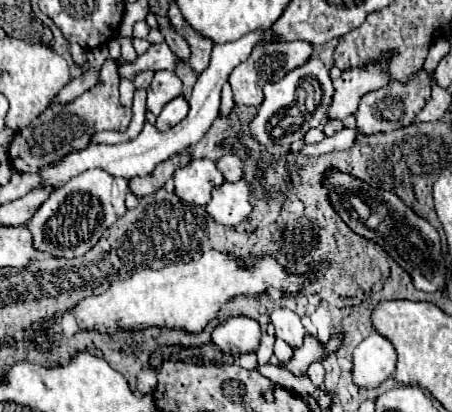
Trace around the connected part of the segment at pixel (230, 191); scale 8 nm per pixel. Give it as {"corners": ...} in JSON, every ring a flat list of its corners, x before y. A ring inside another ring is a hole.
{"corners":[[241,179,239,183,223,183,213,189,205,211,221,225,239,225,251,213,247,183]]}

